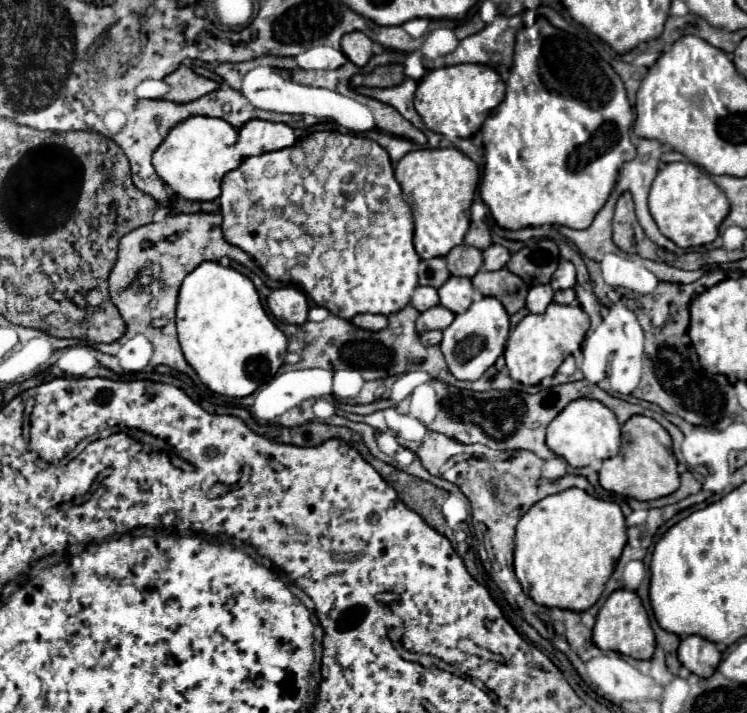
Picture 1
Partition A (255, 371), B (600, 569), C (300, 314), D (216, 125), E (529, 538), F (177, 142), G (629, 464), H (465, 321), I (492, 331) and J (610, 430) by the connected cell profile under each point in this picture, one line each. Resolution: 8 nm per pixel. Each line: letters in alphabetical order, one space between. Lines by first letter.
A
B E
C
D F
G
H I
J

